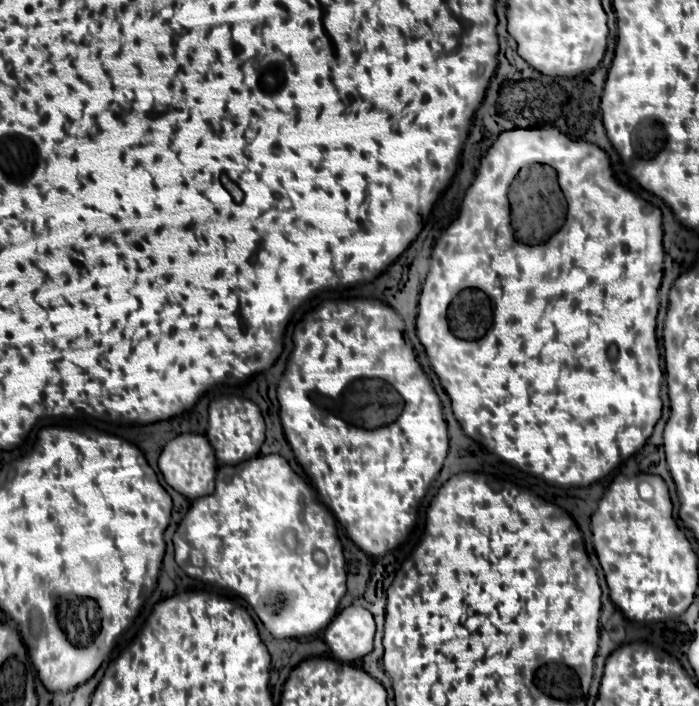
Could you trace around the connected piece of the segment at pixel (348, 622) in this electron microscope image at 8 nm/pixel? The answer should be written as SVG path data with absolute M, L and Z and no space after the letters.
M348 606L328 624L324 640L336 660L354 662L372 650L374 630L374 616L366 608Z

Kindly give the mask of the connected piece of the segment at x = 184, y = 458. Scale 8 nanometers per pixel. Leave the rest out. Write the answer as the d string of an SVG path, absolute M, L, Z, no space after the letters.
M178 434L176 438L172 438L162 448L162 454L158 458L158 468L164 480L188 500L212 494L214 476L216 476L216 456L214 456L214 448L202 434Z

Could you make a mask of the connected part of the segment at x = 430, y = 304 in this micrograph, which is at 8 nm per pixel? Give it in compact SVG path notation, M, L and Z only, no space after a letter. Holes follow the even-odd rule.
M554 126L546 128L514 128L508 132L500 132L500 136L494 140L492 148L488 148L486 156L480 160L480 166L476 170L476 178L466 190L462 198L462 210L458 218L446 228L446 232L438 238L432 256L430 256L430 270L426 276L426 282L420 292L418 302L418 318L416 318L416 330L422 346L426 348L426 354L430 358L430 364L434 372L440 378L442 388L452 400L452 412L462 426L462 430L482 444L492 454L500 456L502 460L510 462L512 466L518 466L524 472L530 472L534 476L540 476L542 480L558 486L590 486L598 482L600 478L608 476L622 460L633 456L638 452L644 442L650 438L654 424L660 418L662 412L662 400L660 400L660 384L662 384L662 368L660 368L660 352L656 342L656 314L658 314L658 286L662 280L662 262L664 262L664 248L662 248L662 212L660 208L644 202L640 196L630 192L628 188L620 186L610 170L611 164L602 148L596 144L584 142L584 140L572 140L566 134L562 134ZM528 164L550 164L556 168L560 188L568 200L568 220L564 222L564 228L556 232L548 242L528 248L528 244L520 244L516 236L512 236L512 220L508 220L508 184L514 180L516 172L522 166ZM474 288L484 290L494 307L492 328L486 332L486 336L478 340L464 340L456 337L448 325L447 310L450 302L462 290ZM610 344L616 344L620 348L620 354L616 360L610 360L606 356L606 348Z

